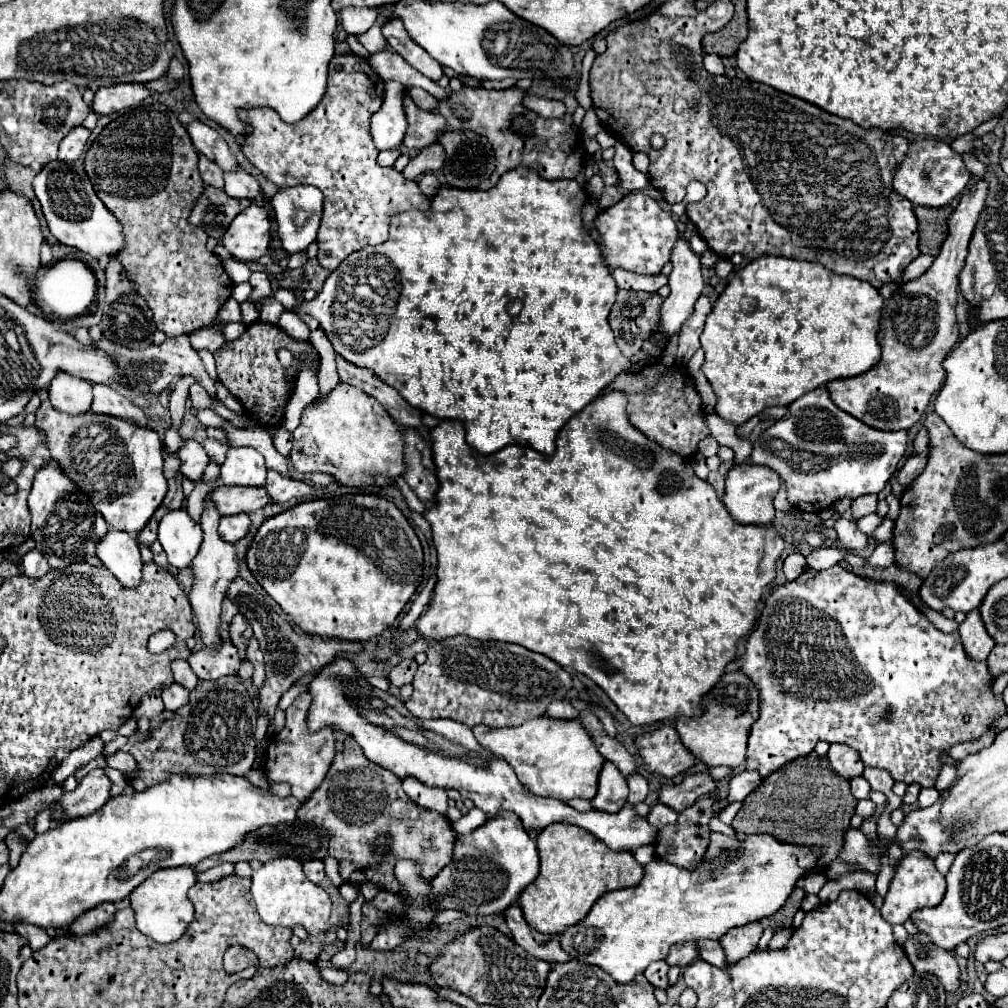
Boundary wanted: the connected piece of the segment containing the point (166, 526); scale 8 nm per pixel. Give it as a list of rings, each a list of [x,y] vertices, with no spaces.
[[[185,509],[169,511],[159,521],[159,543],[173,567],[189,567],[203,543],[203,529]]]

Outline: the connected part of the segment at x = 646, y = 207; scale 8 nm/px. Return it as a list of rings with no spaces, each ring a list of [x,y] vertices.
[[[629,193],[613,207],[605,209],[597,219],[595,225],[601,233],[601,251],[605,263],[615,269],[623,267],[643,275],[657,275],[661,273],[663,265],[671,259],[671,247],[679,241],[679,229],[671,213],[663,211],[659,203],[645,195],[645,193]]]

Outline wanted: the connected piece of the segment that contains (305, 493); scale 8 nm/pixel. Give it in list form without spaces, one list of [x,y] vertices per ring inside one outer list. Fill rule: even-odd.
[[[267,471],[267,483],[265,483],[265,489],[269,491],[269,495],[273,497],[275,503],[285,503],[293,497],[313,497],[315,495],[315,487],[301,481],[301,479],[295,479],[295,477],[285,477],[277,471]]]

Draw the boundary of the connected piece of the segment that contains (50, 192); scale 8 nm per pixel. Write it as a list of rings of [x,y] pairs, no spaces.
[[[59,159],[51,161],[33,179],[33,191],[41,203],[49,231],[59,243],[75,247],[95,259],[103,255],[119,255],[119,251],[123,249],[121,223],[101,203],[101,199],[93,191],[93,185],[85,173],[75,171],[71,163],[65,163]]]

